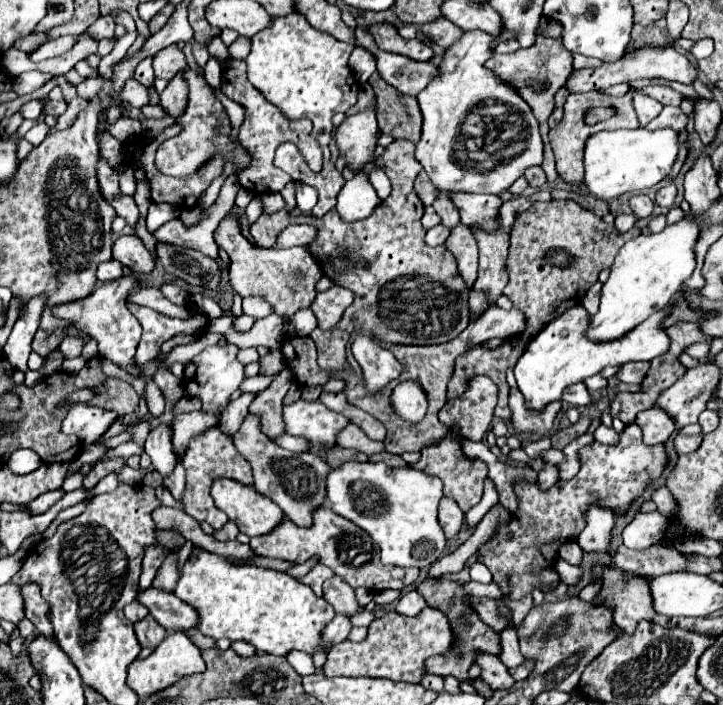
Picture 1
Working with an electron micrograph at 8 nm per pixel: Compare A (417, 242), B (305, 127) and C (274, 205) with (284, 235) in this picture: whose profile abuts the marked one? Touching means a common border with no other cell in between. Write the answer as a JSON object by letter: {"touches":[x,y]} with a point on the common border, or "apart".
{"A":{"touches":[296,223]},"B":"apart","C":"apart"}

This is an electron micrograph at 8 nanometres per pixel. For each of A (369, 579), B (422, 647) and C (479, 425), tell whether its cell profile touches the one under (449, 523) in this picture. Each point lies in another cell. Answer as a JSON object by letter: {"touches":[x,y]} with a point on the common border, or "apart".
{"A":"apart","B":"apart","C":"apart"}

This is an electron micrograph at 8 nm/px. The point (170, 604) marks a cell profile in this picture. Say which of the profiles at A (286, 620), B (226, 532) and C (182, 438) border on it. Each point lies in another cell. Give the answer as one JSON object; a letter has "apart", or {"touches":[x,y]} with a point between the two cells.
{"A":{"touches":[189,605]},"B":"apart","C":"apart"}

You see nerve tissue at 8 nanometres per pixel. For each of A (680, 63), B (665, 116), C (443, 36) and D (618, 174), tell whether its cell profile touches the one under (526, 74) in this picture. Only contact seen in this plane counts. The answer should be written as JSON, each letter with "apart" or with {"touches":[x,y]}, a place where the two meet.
{"A":{"touches":[567,78]},"B":"apart","C":"apart","D":"apart"}

